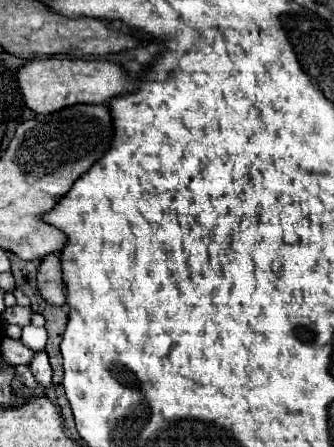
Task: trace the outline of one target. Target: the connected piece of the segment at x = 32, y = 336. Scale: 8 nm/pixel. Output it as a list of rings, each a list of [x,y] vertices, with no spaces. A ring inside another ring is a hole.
[[[27,324],[27,326],[23,326],[23,336],[21,336],[21,340],[23,340],[33,352],[37,352],[37,350],[45,348],[47,332],[45,332],[43,328],[37,328],[37,326],[33,326],[33,324]]]

